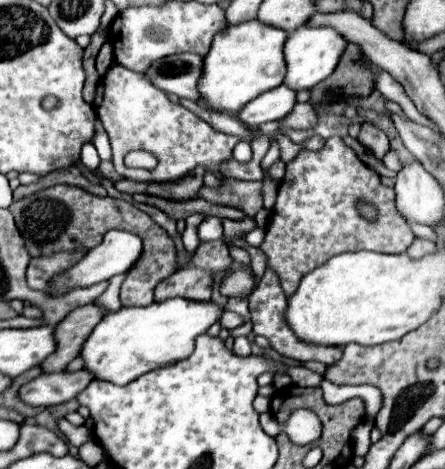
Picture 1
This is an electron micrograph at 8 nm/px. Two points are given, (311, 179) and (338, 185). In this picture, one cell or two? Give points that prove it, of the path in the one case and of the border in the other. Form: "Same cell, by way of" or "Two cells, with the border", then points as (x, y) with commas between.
Same cell, by way of (324, 177)

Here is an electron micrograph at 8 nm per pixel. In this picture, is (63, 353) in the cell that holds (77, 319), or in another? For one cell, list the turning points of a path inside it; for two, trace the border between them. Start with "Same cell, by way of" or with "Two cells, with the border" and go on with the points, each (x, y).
Same cell, by way of (69, 343)

